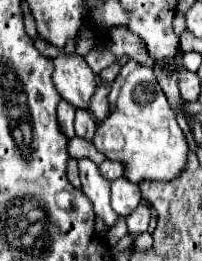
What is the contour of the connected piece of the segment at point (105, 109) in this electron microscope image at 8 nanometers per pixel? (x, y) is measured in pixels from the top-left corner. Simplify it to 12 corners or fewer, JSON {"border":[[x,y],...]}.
{"border":[[96,87],[90,111],[104,121],[110,113],[108,87]]}

